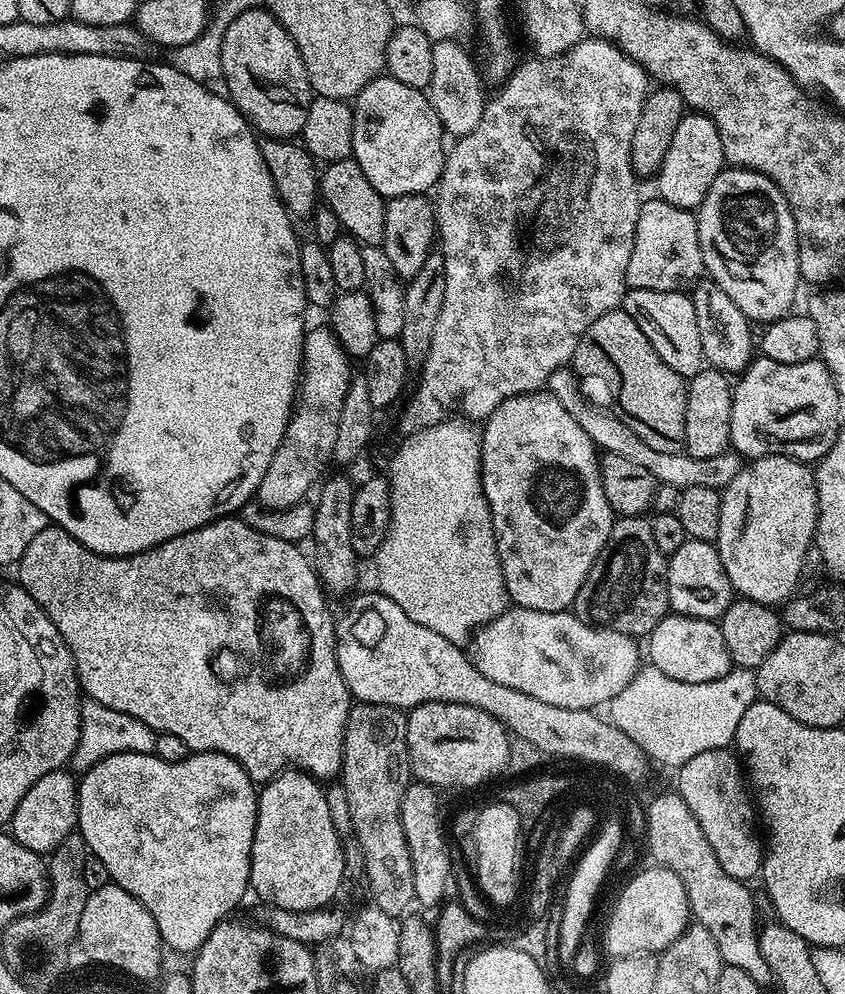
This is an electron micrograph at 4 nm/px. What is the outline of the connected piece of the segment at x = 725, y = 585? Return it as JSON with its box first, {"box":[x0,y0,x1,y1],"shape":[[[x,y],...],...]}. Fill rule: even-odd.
{"box":[666,539,734,622],"shape":[[[685,539],[678,550],[670,553],[666,560],[666,579],[669,609],[681,616],[716,622],[734,599],[732,584],[726,578],[720,558],[716,555],[716,545],[706,540]]]}

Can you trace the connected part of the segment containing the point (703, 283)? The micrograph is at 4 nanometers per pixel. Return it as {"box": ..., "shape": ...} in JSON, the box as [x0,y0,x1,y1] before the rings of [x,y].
{"box":[690,278,754,374],"shape":[[[710,278],[698,280],[691,287],[690,295],[705,363],[715,371],[728,374],[743,372],[754,358],[754,334],[752,336],[750,332],[752,326],[748,317],[738,310],[730,296]]]}

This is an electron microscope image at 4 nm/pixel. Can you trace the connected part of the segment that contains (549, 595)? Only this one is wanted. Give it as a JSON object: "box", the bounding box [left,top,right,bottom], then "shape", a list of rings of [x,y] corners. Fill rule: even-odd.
{"box":[480,390,614,612],"shape":[[[547,390],[538,392],[527,392],[514,398],[506,398],[502,406],[498,406],[488,415],[482,424],[482,435],[480,436],[480,485],[484,488],[484,497],[488,503],[488,509],[492,515],[492,529],[496,535],[496,554],[500,559],[500,570],[504,585],[508,591],[508,599],[517,608],[529,608],[539,612],[567,612],[573,606],[592,563],[605,551],[604,543],[609,543],[614,523],[612,507],[606,502],[604,491],[600,482],[600,461],[598,459],[598,448],[592,443],[590,437],[582,426],[570,413],[563,408],[558,398],[552,396]]]}

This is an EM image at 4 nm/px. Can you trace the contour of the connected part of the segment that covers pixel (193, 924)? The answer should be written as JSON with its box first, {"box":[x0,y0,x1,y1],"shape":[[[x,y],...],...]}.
{"box":[78,752,258,954],"shape":[[[119,752],[113,756],[107,756],[104,760],[100,760],[95,764],[93,768],[87,769],[83,773],[84,777],[79,777],[78,780],[78,832],[83,836],[84,841],[88,843],[88,850],[91,855],[96,856],[106,866],[111,883],[117,884],[119,888],[124,888],[134,898],[138,898],[138,902],[142,902],[142,906],[146,906],[146,910],[149,914],[155,918],[156,925],[160,931],[161,941],[165,945],[168,944],[176,952],[189,952],[189,954],[195,954],[199,952],[200,947],[206,942],[206,938],[212,933],[213,928],[217,924],[221,923],[225,919],[224,916],[240,899],[244,896],[244,891],[249,891],[250,877],[252,874],[252,843],[254,842],[254,830],[256,829],[256,805],[258,803],[258,788],[252,779],[249,778],[247,772],[245,772],[243,766],[237,762],[237,760],[231,760],[228,756],[223,756],[221,752],[192,752],[184,757],[183,760],[160,760],[154,754],[146,752]]]}

